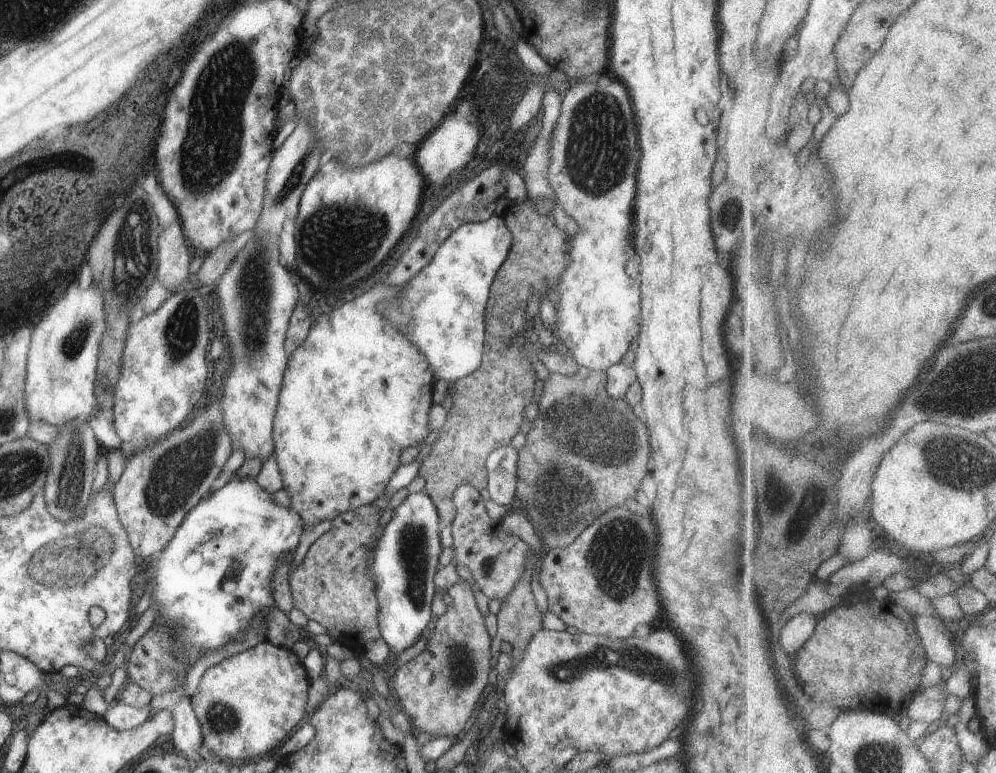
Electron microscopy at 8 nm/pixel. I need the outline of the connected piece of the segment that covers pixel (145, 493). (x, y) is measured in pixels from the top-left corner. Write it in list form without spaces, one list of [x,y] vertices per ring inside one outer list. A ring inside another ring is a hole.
[[[206,395],[212,403],[181,432],[166,435],[153,447],[132,452],[125,471],[115,484],[113,501],[130,546],[139,561],[162,552],[186,515],[204,498],[221,468],[234,452],[231,438],[223,427],[221,396]]]

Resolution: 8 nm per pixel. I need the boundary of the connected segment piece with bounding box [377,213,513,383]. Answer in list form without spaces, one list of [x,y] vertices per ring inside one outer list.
[[[496,213],[482,222],[462,224],[444,241],[433,259],[402,286],[394,299],[378,303],[379,313],[385,316],[385,321],[405,334],[423,357],[426,357],[432,367],[435,382],[456,382],[472,374],[480,366],[484,352],[485,317],[490,287],[497,270],[508,256],[512,239],[512,233],[503,216],[496,216]]]

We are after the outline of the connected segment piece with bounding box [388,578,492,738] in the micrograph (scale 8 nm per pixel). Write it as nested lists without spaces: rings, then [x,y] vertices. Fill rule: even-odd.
[[[460,578],[445,593],[452,598],[452,605],[431,624],[428,645],[418,656],[398,666],[388,684],[403,711],[408,712],[415,733],[426,731],[436,737],[456,738],[468,730],[490,686],[491,638],[467,581]]]

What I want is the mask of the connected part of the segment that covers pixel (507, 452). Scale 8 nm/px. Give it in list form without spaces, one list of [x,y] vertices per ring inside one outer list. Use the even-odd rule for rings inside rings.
[[[508,445],[495,448],[486,461],[486,490],[496,504],[513,502],[517,487],[517,462],[519,451]]]

